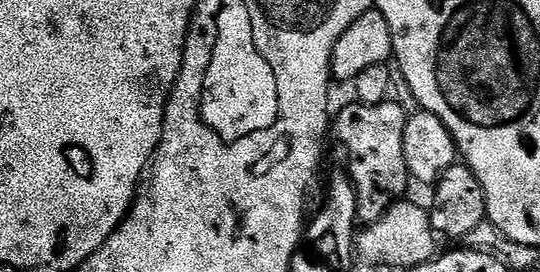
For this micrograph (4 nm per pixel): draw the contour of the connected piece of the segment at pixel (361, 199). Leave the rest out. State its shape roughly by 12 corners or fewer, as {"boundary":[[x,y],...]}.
{"boundary":[[395,102],[337,113],[358,215],[405,197],[408,112]]}

